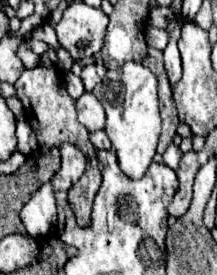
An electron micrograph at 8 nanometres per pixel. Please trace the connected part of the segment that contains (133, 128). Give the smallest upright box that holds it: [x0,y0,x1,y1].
[93,62,161,178]

